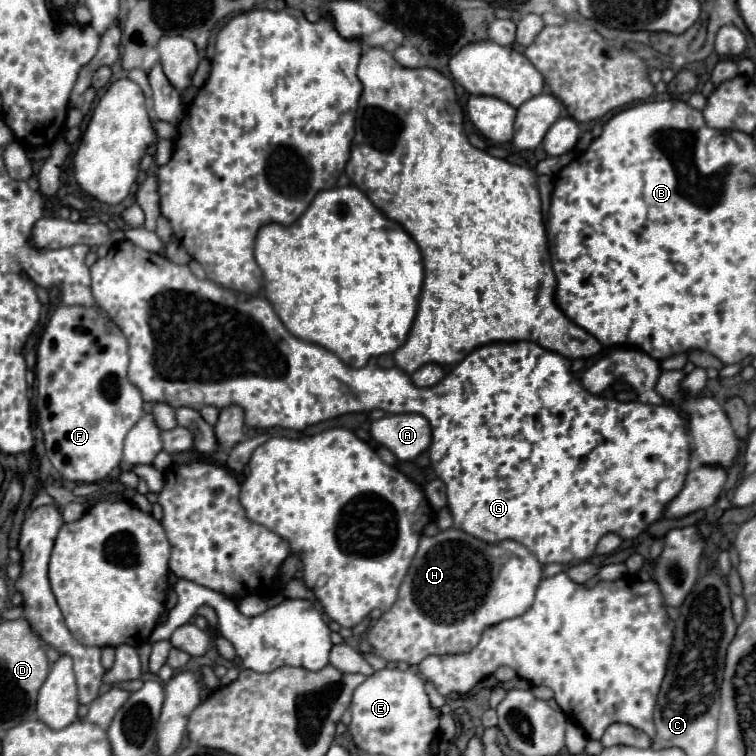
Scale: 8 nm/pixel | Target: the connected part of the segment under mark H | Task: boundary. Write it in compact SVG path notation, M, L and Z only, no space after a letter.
M449 528L435 536L423 536L419 550L411 562L411 568L399 588L397 602L377 620L367 632L367 640L373 646L373 654L387 662L419 664L431 654L459 654L471 650L483 630L501 620L525 614L535 598L535 590L543 576L543 564L515 540L503 540L499 544L487 544L467 532Z

